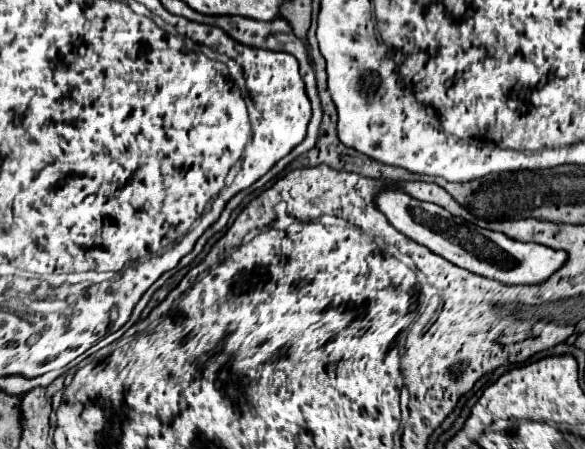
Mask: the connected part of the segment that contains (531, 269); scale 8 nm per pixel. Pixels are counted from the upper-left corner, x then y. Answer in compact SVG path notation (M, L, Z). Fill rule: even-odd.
M386 188L384 192L380 192L376 196L376 206L380 212L384 212L390 224L410 240L426 246L430 252L446 258L448 262L468 272L498 280L502 284L536 284L542 278L548 278L566 262L566 254L562 250L512 240L506 234L492 232L462 218L456 218L436 204L414 200L412 196L396 188Z

